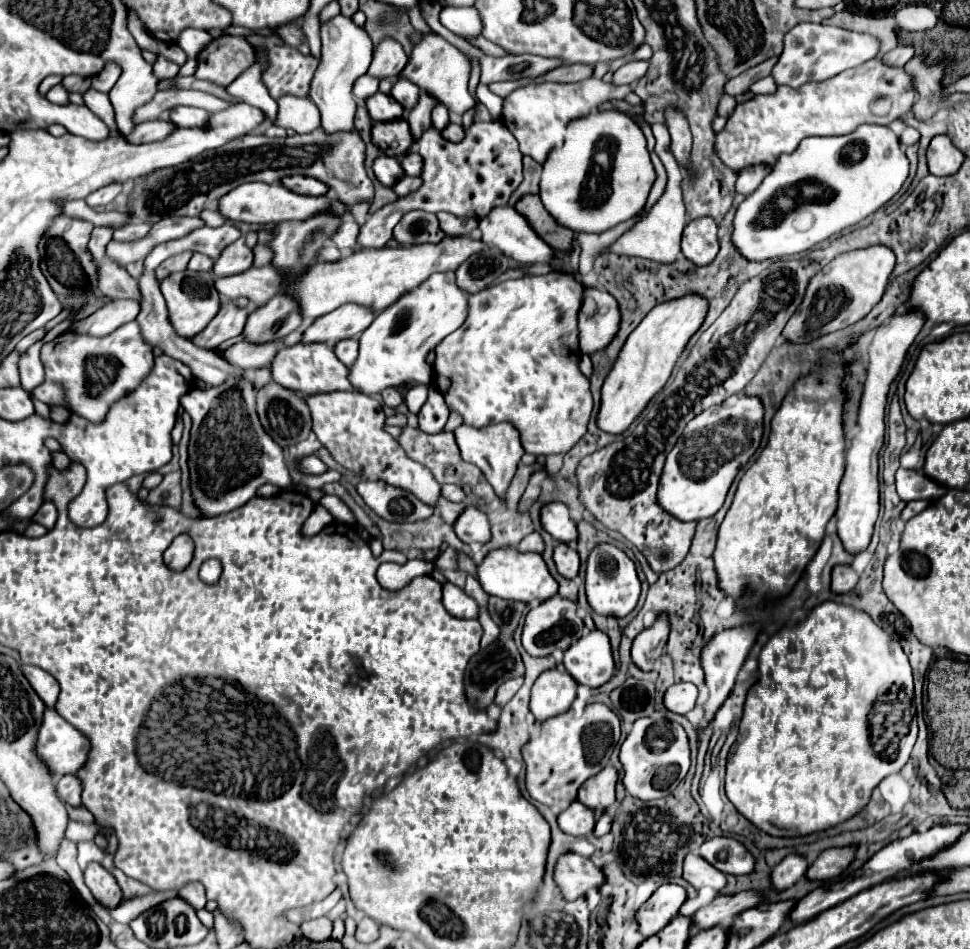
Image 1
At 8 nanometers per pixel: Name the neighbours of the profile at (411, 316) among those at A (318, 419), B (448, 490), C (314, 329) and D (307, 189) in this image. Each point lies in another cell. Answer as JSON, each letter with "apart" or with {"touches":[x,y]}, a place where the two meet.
{"A":{"touches":[362,393]},"B":"apart","C":{"touches":[369,324]},"D":"apart"}

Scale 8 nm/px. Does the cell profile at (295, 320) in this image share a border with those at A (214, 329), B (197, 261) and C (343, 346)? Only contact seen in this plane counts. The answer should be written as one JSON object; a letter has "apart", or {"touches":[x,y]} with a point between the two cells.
{"A":{"touches":[245,321]},"B":"apart","C":"apart"}

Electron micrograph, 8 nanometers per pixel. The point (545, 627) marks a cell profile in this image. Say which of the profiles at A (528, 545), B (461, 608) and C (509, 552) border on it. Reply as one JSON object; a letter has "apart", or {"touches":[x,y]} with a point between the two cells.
{"A":"apart","B":"apart","C":{"touches":[549,597]}}

